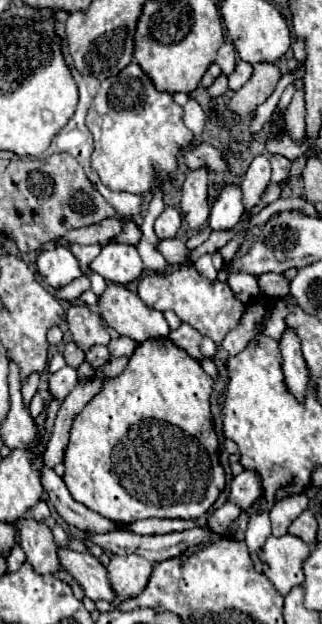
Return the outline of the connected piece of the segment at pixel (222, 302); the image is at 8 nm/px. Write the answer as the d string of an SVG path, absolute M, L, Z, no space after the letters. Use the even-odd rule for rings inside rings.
M187 264L169 274L155 274L155 272L145 274L139 280L137 294L149 308L155 308L159 312L167 310L175 312L183 322L199 330L203 336L209 336L215 344L221 344L221 338L225 338L227 332L239 324L241 316L247 310L247 304L235 298L227 282L205 280L193 266Z

